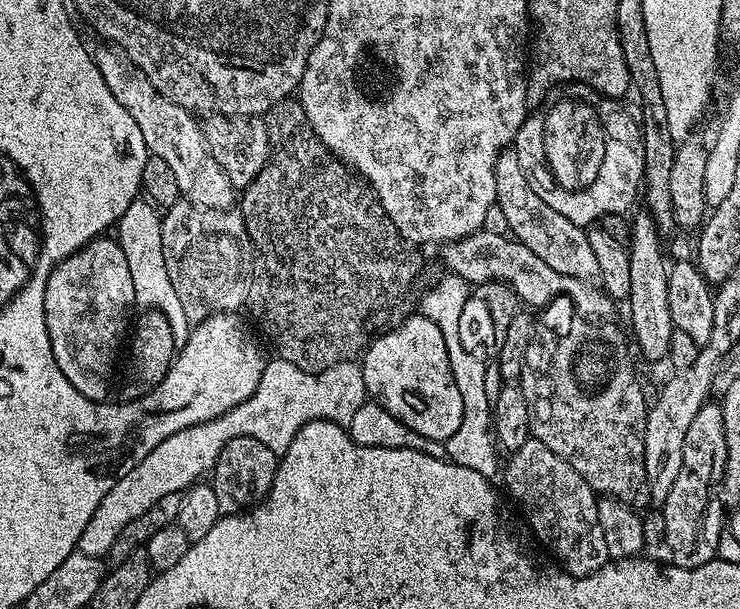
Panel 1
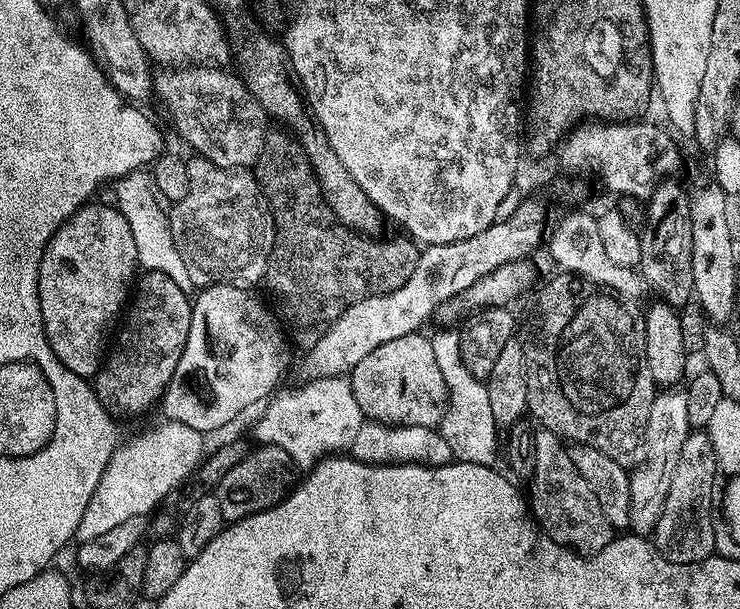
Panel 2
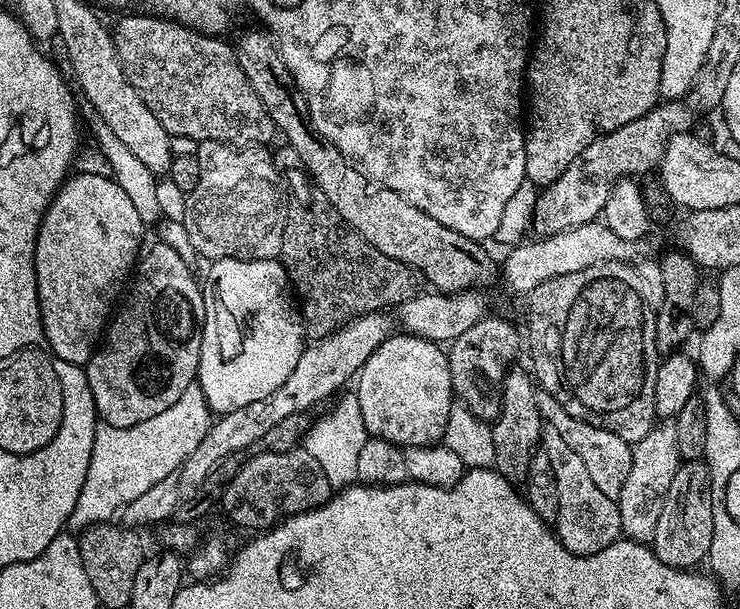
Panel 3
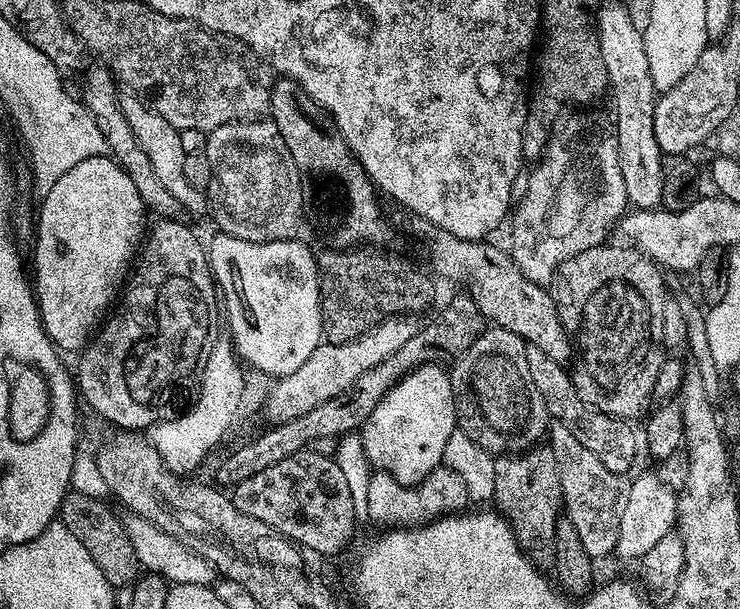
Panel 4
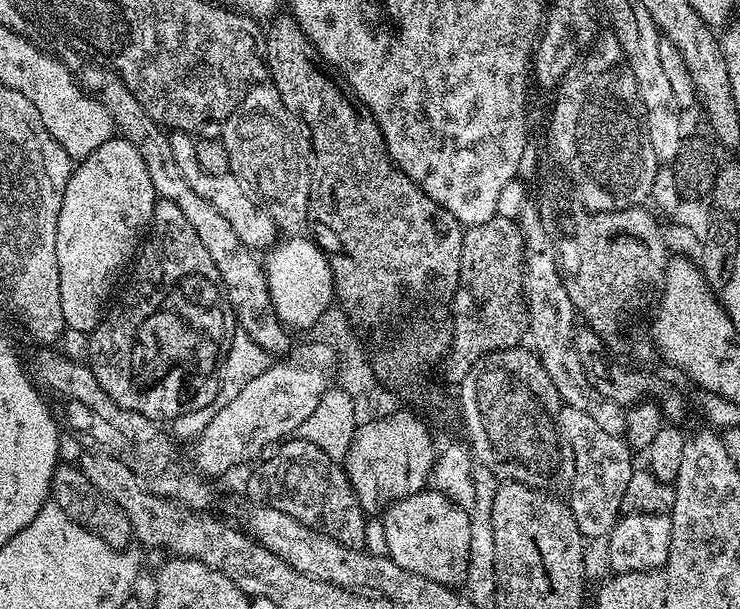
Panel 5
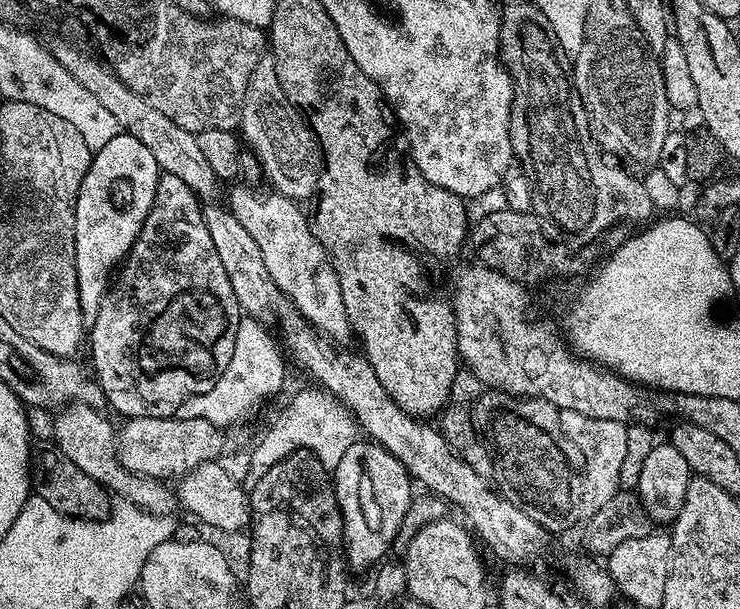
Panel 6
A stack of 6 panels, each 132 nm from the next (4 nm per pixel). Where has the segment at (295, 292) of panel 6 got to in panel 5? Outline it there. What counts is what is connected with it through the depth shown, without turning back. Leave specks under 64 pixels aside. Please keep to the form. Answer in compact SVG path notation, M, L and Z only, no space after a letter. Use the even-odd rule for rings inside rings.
M171 131L169 133L171 149L175 152L176 163L184 170L190 182L191 189L212 208L218 210L225 218L226 222L234 229L234 234L238 235L241 244L255 252L262 252L271 249L278 240L276 236L276 224L269 211L263 207L258 208L238 187L240 181L232 173L214 175L208 171L204 171L202 166L198 164L196 157L196 140L193 135L188 132Z

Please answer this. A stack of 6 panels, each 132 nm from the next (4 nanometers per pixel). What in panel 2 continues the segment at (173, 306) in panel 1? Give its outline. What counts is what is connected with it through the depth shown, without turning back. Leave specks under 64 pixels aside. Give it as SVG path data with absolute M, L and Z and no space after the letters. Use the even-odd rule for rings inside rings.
M148 170L131 172L120 177L114 188L116 188L115 207L119 208L120 213L130 222L130 230L134 233L134 246L138 246L139 267L149 272L161 272L174 278L174 282L187 285L190 269L172 237L172 221L166 208L164 212L165 205L157 192L153 173Z

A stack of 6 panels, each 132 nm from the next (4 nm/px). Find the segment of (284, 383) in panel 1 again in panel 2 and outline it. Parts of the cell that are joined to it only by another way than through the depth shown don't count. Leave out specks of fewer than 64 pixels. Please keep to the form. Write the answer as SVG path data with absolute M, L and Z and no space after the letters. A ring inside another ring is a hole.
M317 376L307 382L309 384L293 392L277 391L267 401L268 409L257 415L250 429L261 445L273 444L286 450L292 461L304 470L333 454L351 449L358 426L362 426L366 419L358 406L358 398L354 398L348 376ZM168 420L133 440L121 443L112 451L112 457L108 460L106 470L94 490L94 498L86 506L86 514L82 514L82 522L78 522L78 530L75 539L80 544L90 542L94 538L102 538L114 526L126 522L126 518L145 517L149 512L155 511L158 505L191 471L192 473L200 466L206 456L204 451L205 433L186 426L181 420Z

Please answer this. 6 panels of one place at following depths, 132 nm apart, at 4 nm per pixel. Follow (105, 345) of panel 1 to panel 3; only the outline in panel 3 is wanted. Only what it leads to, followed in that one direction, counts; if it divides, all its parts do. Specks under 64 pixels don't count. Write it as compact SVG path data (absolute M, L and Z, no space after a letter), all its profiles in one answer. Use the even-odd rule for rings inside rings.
M76 172L69 175L57 190L55 198L44 211L44 221L40 223L36 239L36 289L46 342L50 342L50 350L62 358L62 362L84 366L96 351L125 291L126 281L133 275L138 263L144 231L144 220L138 218L138 210L130 202L126 190L122 190L122 186L118 186L111 176Z

